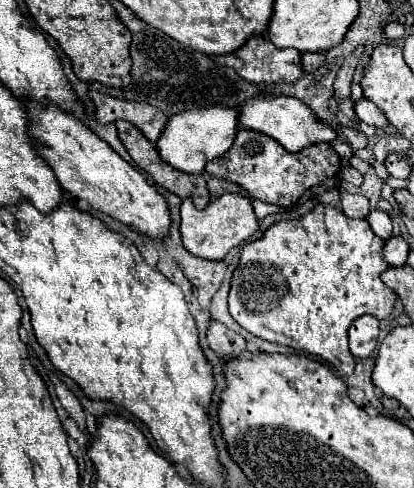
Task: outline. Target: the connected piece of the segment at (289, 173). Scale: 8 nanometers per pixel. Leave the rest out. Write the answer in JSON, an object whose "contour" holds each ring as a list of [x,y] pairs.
{"contour":[[[239,129],[233,147],[225,155],[211,159],[205,171],[215,177],[241,185],[255,199],[291,207],[301,199],[301,195],[307,189],[311,189],[313,185],[329,177],[335,177],[339,173],[339,165],[341,165],[341,157],[325,141],[315,143],[299,153],[289,153],[265,133],[251,131],[251,129]]]}

